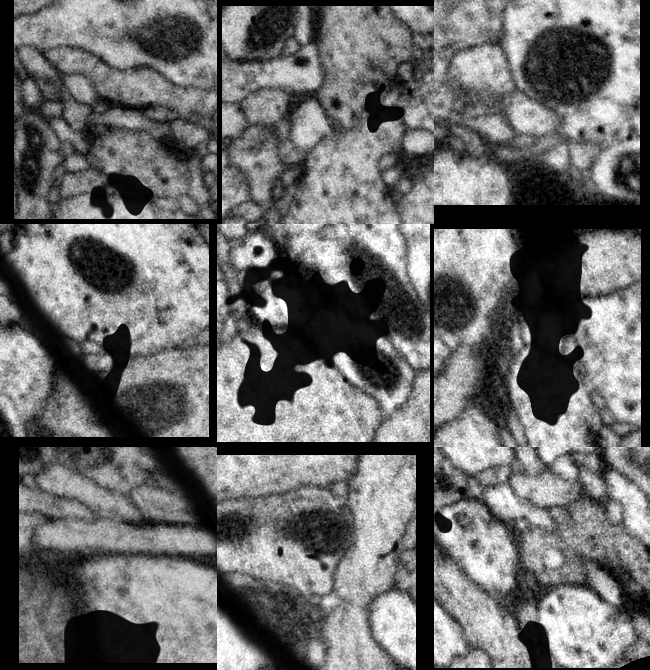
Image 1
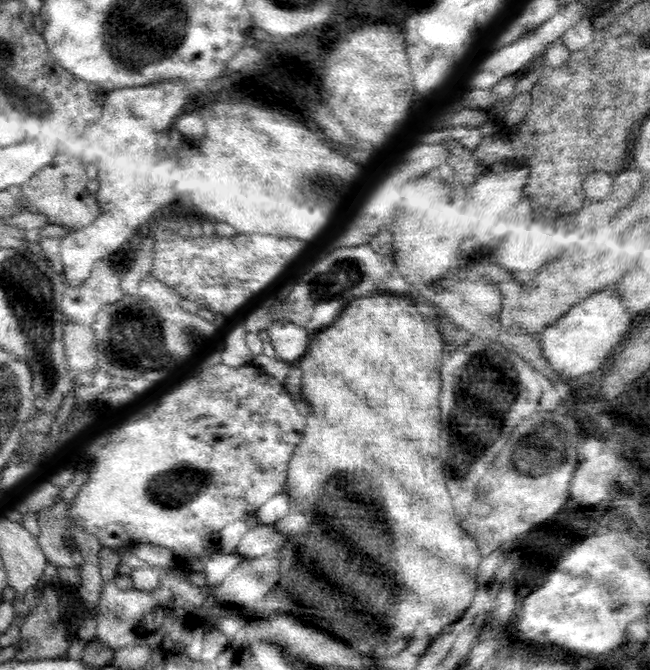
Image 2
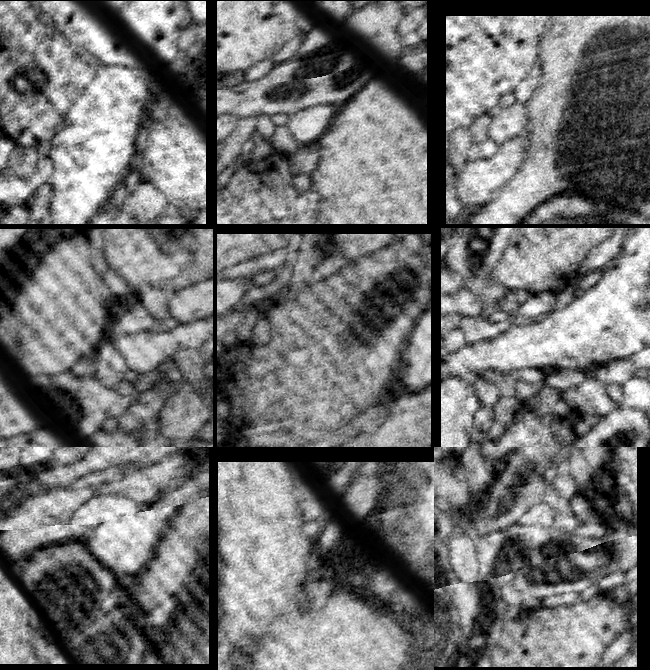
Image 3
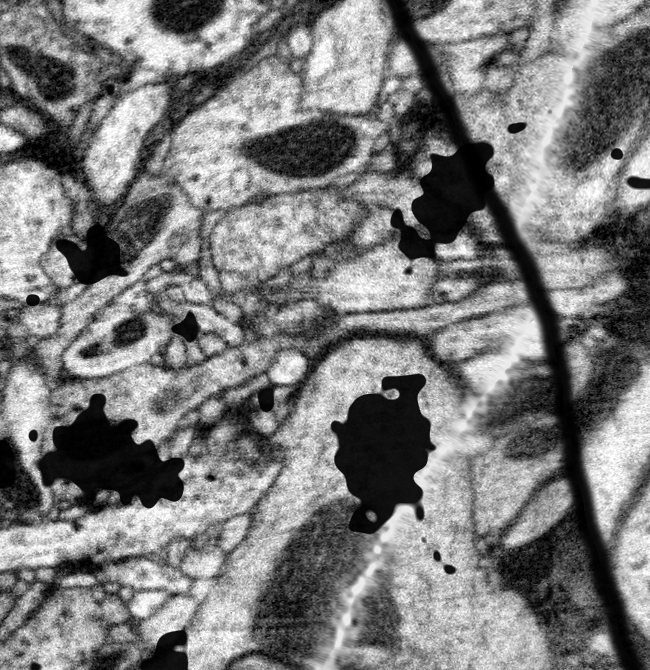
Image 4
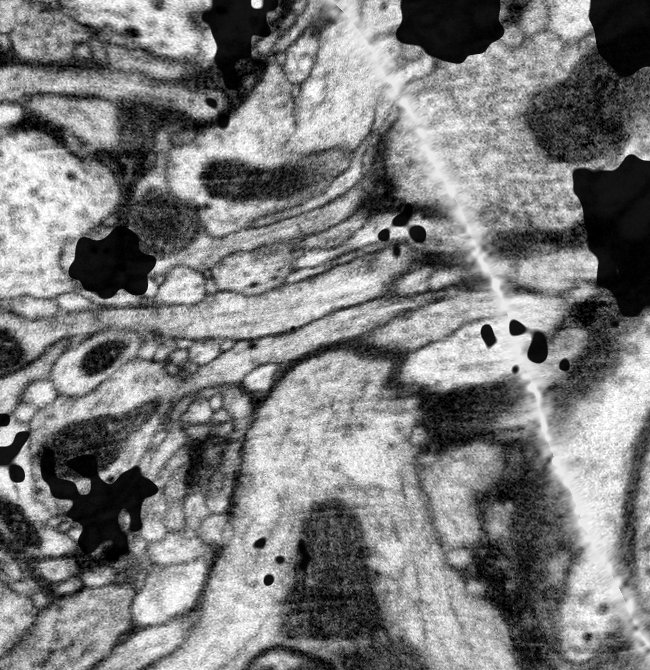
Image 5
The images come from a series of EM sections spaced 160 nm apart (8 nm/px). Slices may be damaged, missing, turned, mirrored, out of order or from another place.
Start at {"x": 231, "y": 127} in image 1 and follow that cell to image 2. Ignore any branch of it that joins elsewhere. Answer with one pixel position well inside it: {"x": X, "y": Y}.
{"x": 80, "y": 347}

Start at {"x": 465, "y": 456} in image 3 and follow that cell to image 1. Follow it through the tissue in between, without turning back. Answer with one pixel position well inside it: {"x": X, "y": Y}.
{"x": 266, "y": 107}

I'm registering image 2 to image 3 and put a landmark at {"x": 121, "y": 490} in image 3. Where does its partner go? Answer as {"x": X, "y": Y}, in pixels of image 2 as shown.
{"x": 595, "y": 289}

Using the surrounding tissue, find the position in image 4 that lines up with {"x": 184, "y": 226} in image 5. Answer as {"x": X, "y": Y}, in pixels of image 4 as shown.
{"x": 178, "y": 200}

